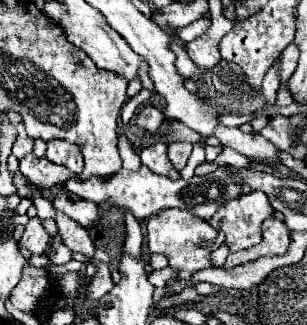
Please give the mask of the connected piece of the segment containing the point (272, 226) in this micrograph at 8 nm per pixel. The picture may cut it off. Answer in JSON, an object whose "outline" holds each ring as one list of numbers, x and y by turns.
{"outline":[[269,218,267,222,263,222,263,240,261,240,261,244,257,244,253,248,247,248,247,250,233,252,227,258,225,268,247,264,247,262,253,262,261,256,283,256,287,252,287,246,289,246,289,234,291,232,287,230,283,220]]}

